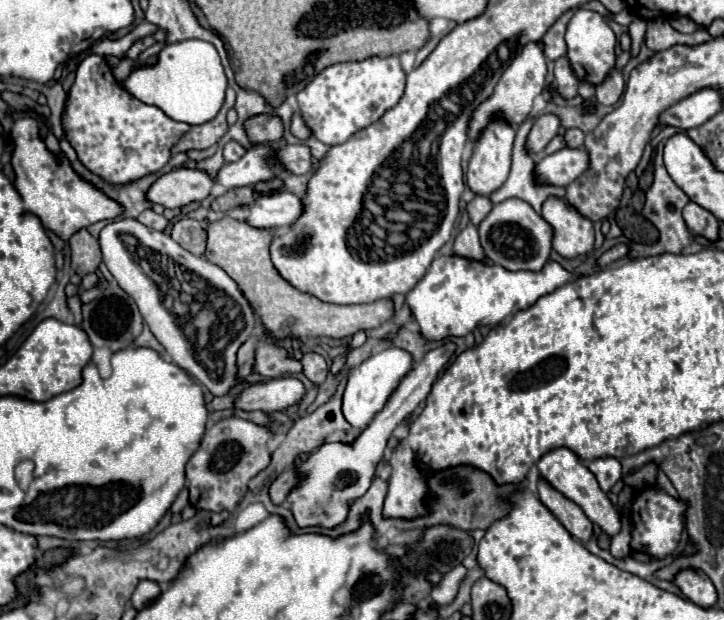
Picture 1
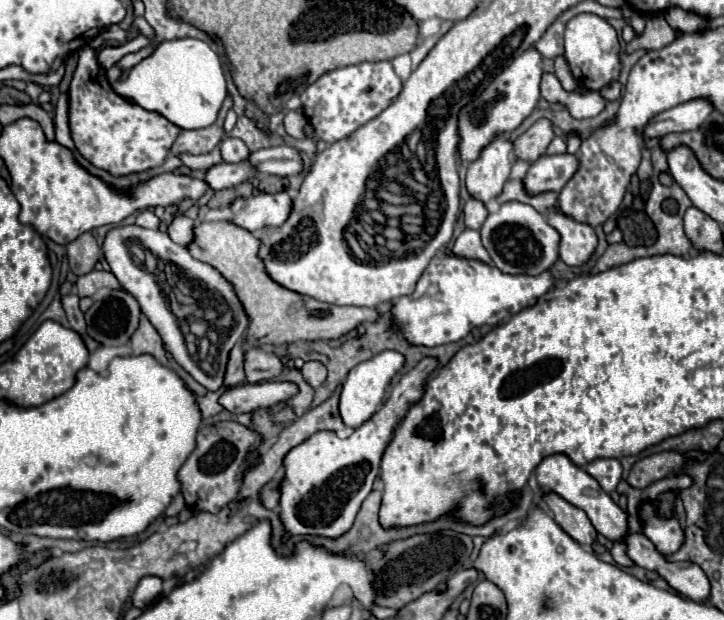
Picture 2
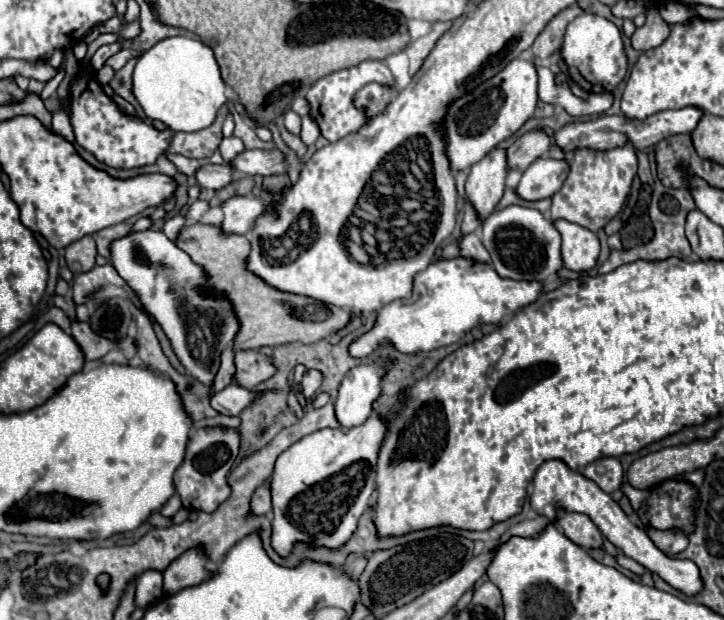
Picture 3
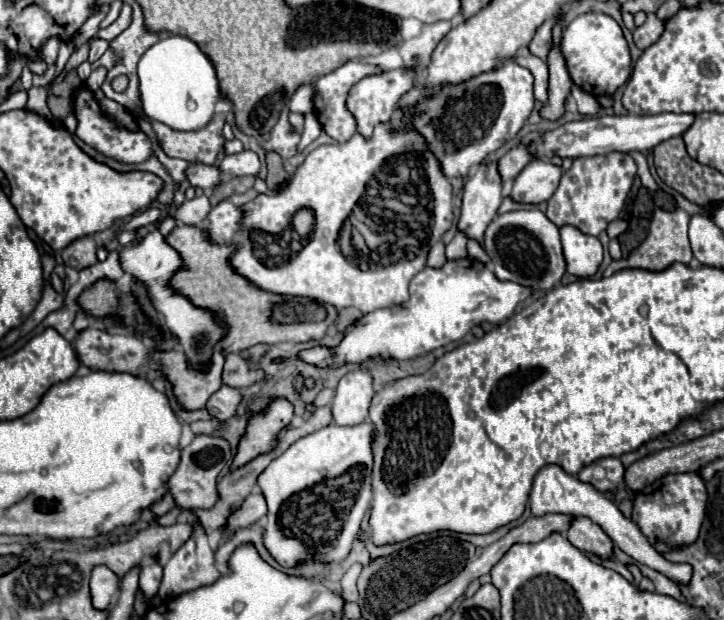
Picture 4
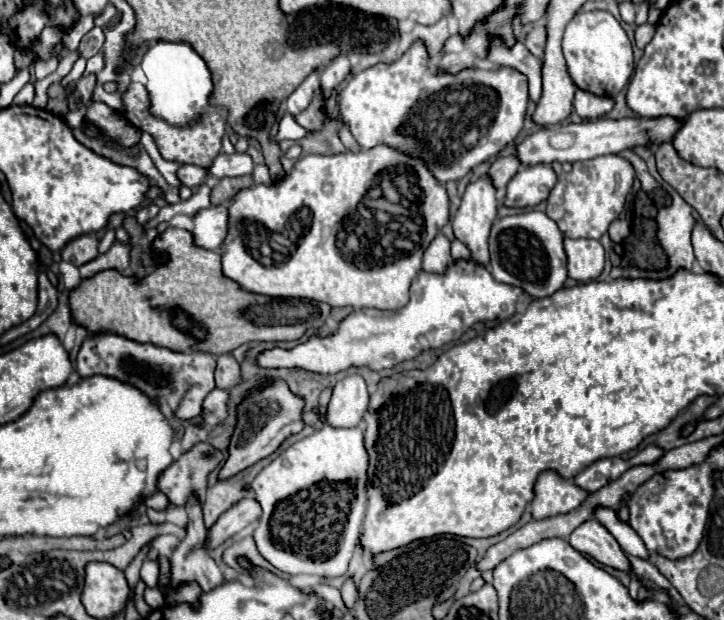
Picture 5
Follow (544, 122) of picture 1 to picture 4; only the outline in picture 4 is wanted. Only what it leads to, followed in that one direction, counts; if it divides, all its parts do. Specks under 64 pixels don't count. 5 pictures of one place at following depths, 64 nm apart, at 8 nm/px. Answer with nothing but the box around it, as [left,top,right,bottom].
[498,146,532,180]

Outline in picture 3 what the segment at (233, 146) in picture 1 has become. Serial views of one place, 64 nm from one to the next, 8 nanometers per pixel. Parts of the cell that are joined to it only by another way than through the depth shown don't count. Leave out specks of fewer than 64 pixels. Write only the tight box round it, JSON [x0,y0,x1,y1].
[220,136,244,162]

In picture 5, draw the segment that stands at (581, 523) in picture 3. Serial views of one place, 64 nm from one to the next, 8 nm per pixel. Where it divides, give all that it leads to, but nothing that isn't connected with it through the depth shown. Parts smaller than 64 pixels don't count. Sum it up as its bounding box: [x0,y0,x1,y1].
[568,520,634,576]

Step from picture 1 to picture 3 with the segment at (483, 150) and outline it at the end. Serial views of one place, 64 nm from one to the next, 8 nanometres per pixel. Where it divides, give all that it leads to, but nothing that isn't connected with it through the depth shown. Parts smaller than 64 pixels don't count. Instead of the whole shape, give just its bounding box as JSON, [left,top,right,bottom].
[466,148,506,222]

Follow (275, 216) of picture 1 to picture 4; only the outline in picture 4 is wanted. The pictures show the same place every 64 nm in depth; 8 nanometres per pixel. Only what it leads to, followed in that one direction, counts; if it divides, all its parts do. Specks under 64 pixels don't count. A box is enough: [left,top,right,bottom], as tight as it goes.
[202,200,240,244]

